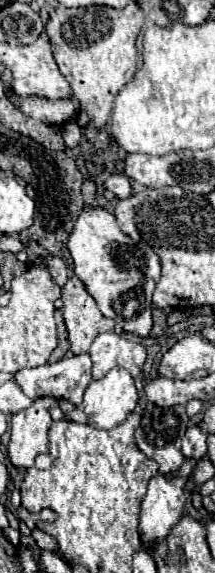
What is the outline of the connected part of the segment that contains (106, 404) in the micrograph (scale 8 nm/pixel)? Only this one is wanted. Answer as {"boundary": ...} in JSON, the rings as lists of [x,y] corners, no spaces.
{"boundary":[[[113,367],[103,379],[89,383],[81,407],[93,427],[111,429],[133,413],[137,401],[133,377],[123,367]]]}

